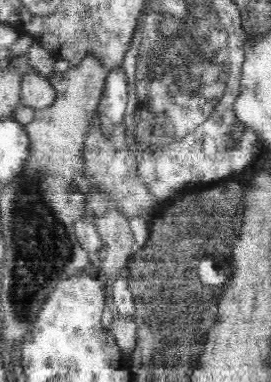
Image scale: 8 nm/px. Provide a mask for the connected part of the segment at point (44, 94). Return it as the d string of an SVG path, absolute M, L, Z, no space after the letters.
M35 71L22 76L20 105L38 111L50 106L55 100L56 91L44 75Z

